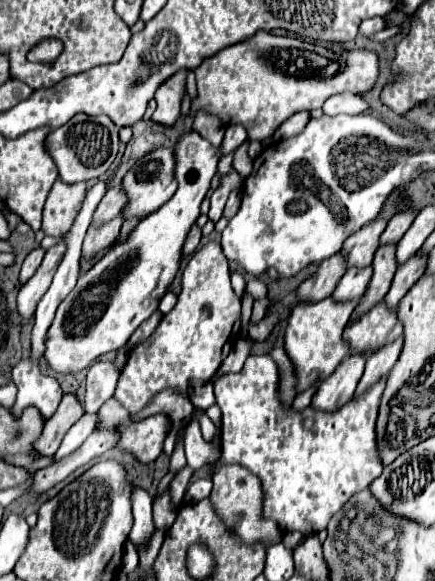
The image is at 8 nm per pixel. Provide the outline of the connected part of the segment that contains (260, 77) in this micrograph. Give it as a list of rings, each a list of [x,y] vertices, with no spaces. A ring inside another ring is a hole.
[[[256,32],[252,38],[238,42],[220,50],[216,56],[202,62],[196,68],[198,98],[192,102],[192,116],[196,110],[204,108],[216,114],[226,126],[242,124],[248,130],[250,140],[262,140],[276,132],[276,128],[288,120],[292,114],[302,110],[322,108],[324,100],[340,94],[364,94],[376,86],[378,80],[378,54],[374,50],[348,50],[344,54],[334,54],[328,48],[302,42],[300,38],[274,36],[270,32]],[[324,62],[334,64],[336,72],[332,76],[320,76]]]

